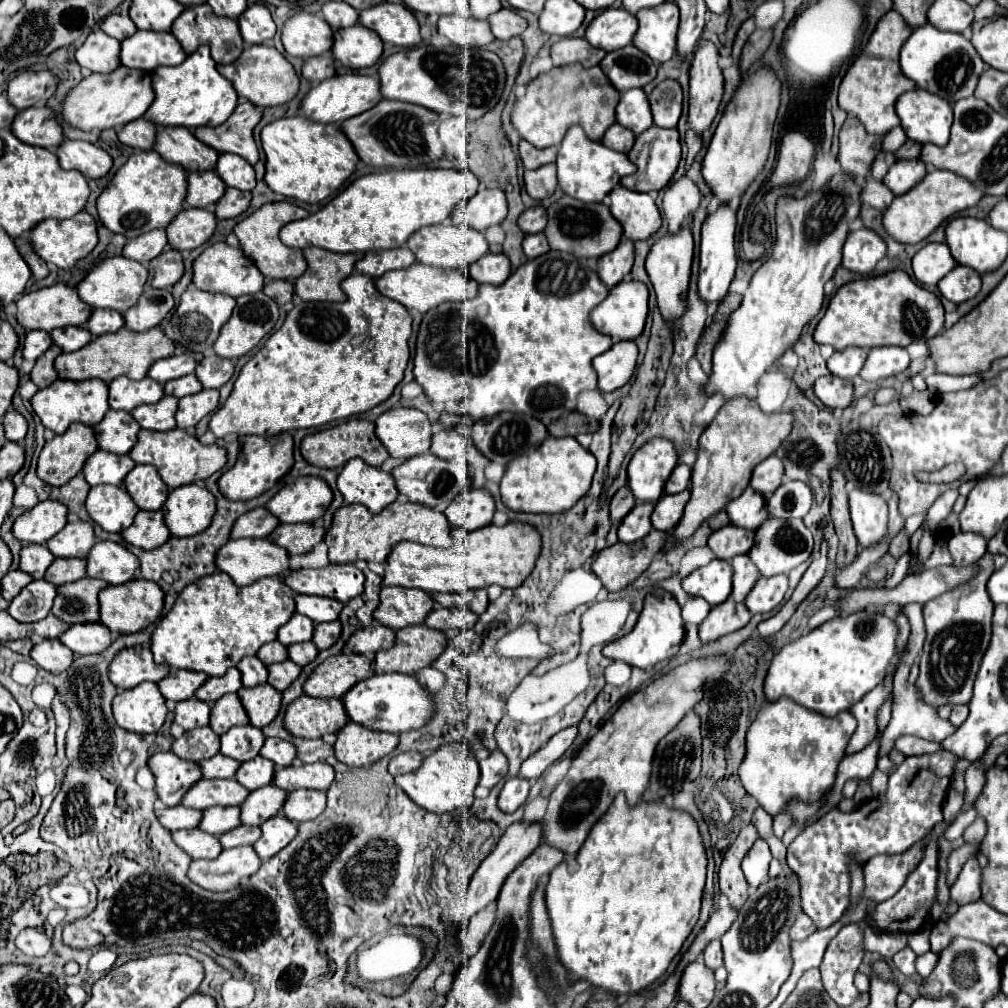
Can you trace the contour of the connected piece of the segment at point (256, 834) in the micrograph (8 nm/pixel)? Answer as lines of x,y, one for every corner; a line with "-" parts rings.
240,825
232,829
230,833
220,835
220,843
224,849
240,847
240,845
254,845
258,839
260,839
260,827
248,827
248,825

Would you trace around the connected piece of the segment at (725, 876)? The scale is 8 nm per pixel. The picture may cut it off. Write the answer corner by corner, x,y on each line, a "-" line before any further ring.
752,821
748,827
744,827
740,831
734,845
726,851
720,871
718,871
720,891
730,899
730,905
734,909
740,909
744,905
744,901
748,899
748,881
744,879
740,863
756,839
758,839
758,831

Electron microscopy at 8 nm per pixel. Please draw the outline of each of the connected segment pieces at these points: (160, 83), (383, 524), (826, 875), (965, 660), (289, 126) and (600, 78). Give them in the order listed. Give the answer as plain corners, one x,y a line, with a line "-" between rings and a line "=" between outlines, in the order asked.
204,45
196,53
188,55
186,61
176,67
158,67
152,73
152,87
156,91
156,99
144,113
144,119
160,127
168,125
180,125
188,129
198,129
204,125
216,127
222,125
238,105
236,89
232,87
232,83
228,83
228,79
224,79
216,71
216,63
210,57
210,49
=
394,501
382,513
372,515
364,505
344,505
334,513
330,531
324,537
328,545
330,563
354,563
354,561
376,561
384,563
392,553
392,547
400,541
414,541
432,547
450,547
450,525
444,513
418,503
=
940,751
934,755
906,757
906,761
890,775
884,797
862,803
852,813
832,809
820,821
802,831
788,845
788,867
800,875
804,913
818,929
836,923
848,905
850,871
848,861
854,857
860,867
874,855
896,855
922,841
936,823
942,821
942,801
952,781
956,755
=
986,551
980,559
980,575
976,575
976,579
970,579
968,583
964,583
964,587
956,587
956,591
948,591
948,595
932,599
932,603
924,605
928,637
920,655
920,677
916,681
916,687
924,703
932,707
966,705
972,697
972,685
984,651
990,643
994,603
986,593
986,581
994,573
994,569
994,555
=
304,115
276,119
260,133
262,149
266,153
266,183
274,193
284,197
320,203
338,193
342,183
356,171
358,155
340,125
316,123
=
576,63
554,67
552,71
542,73
528,83
526,95
514,107
512,123
518,129
518,133
538,149
560,145
566,131
572,125
580,125
590,139
600,141
604,131
612,123
616,123
614,109
618,105
618,99
620,93
616,91
616,99
614,99
614,87
610,85
608,77
600,67
586,69

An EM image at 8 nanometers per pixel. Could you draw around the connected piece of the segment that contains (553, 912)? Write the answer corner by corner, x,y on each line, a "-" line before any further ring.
616,795
612,807
604,813
604,817
598,819
598,823
588,833
588,839
586,839
584,847
580,847
580,851
576,855
576,867
560,863
550,873
550,881
546,885
546,905
548,905
550,917
552,917
552,931
554,931
554,939
556,939
556,945
558,945
558,955
560,955
560,961
564,963
564,967
574,977
586,979
594,987
606,987
614,995
628,995
628,993
636,993
636,991
646,989
660,975
666,973
670,961
682,949
682,943
688,939
692,927
698,921
702,891
704,891
704,883
706,883
706,865
708,865
708,857
706,857
704,843
702,843
702,835
700,835
696,819
690,813
666,807
664,803
656,803
656,801
652,801
652,803
640,801
638,807
628,807
626,797

